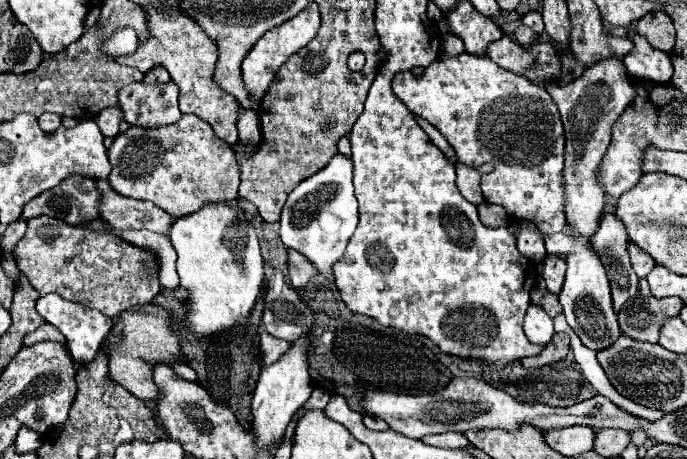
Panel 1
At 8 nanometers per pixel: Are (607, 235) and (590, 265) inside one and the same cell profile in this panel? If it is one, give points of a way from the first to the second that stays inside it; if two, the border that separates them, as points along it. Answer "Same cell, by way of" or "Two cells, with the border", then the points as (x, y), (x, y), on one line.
Two cells, with the border (591, 237), (591, 247), (598, 251), (599, 259), (602, 259), (606, 267), (611, 286), (613, 309), (617, 315)

